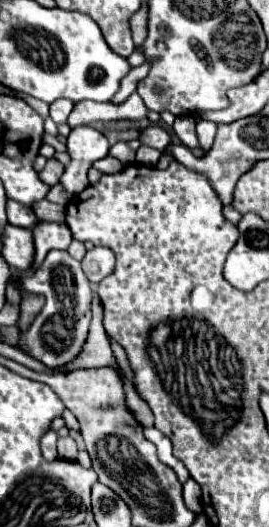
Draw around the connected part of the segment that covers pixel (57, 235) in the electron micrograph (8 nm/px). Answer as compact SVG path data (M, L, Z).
M37 223L37 227L33 229L33 239L35 239L33 269L37 269L51 249L67 249L73 237L65 223Z

